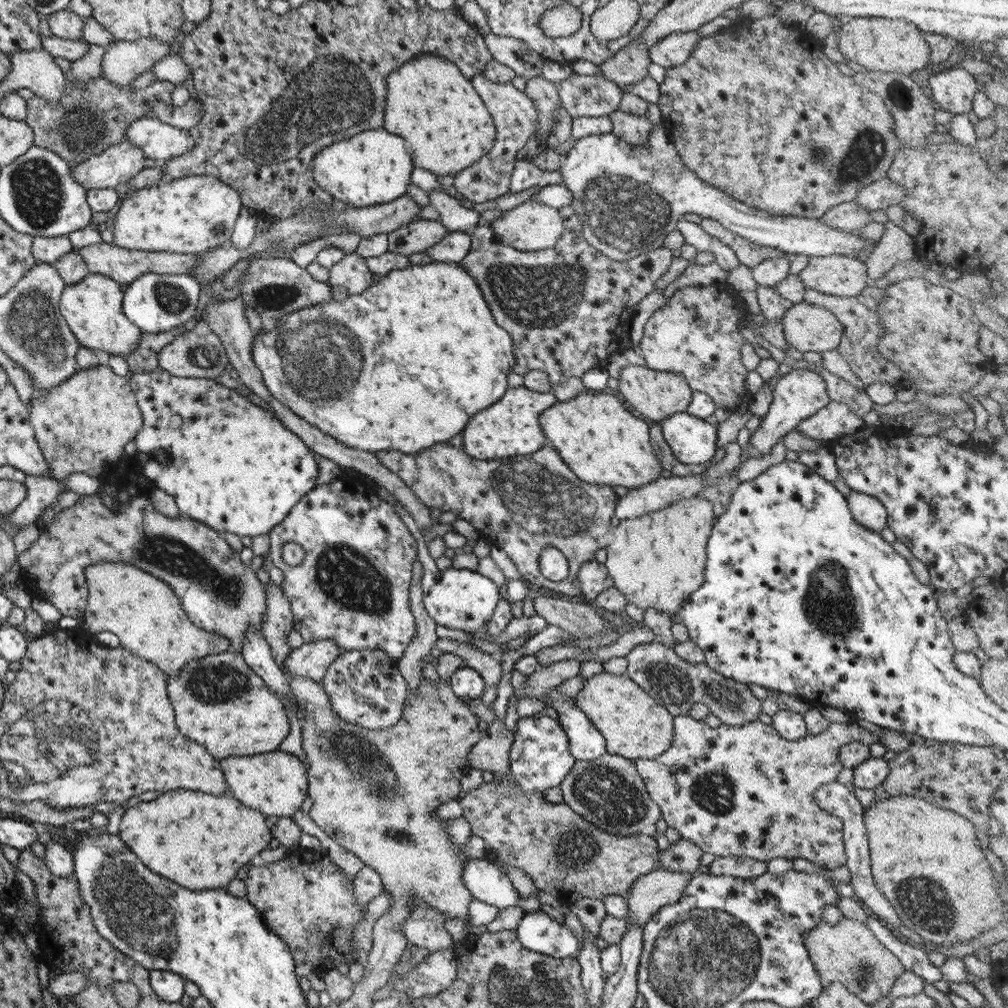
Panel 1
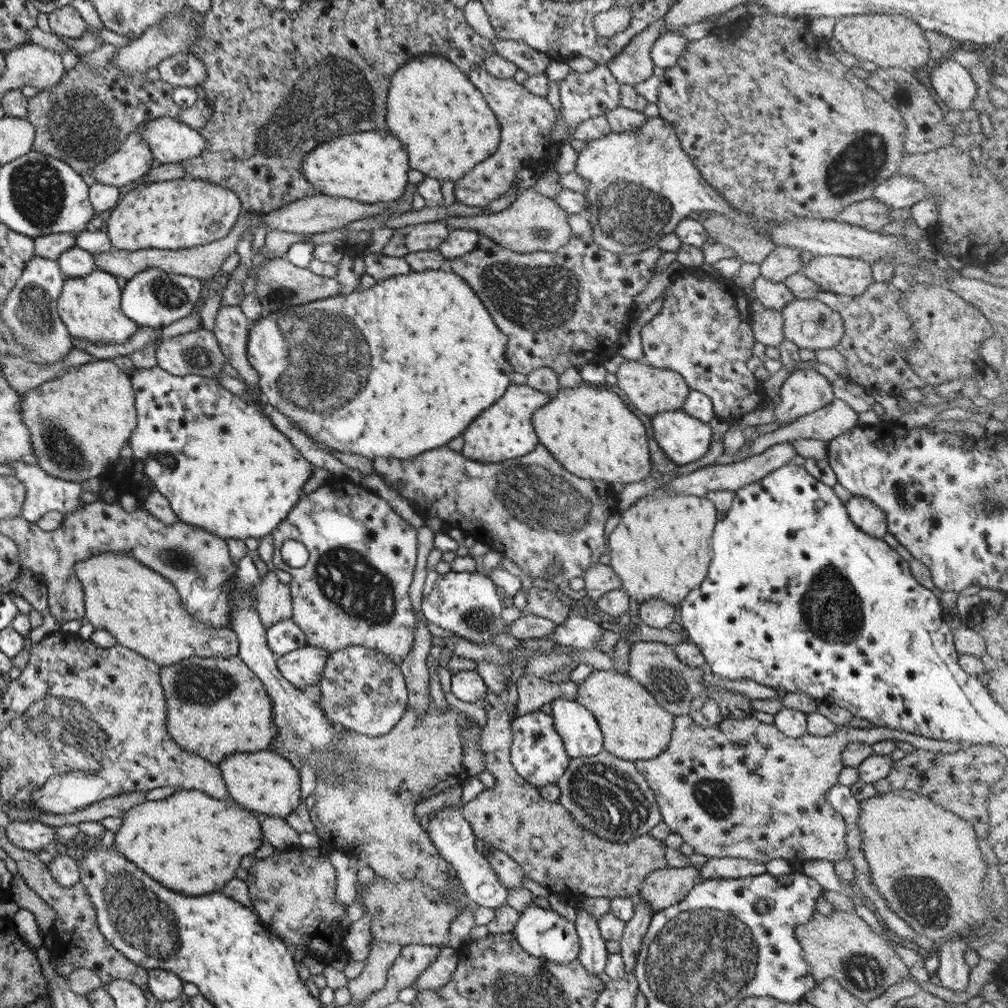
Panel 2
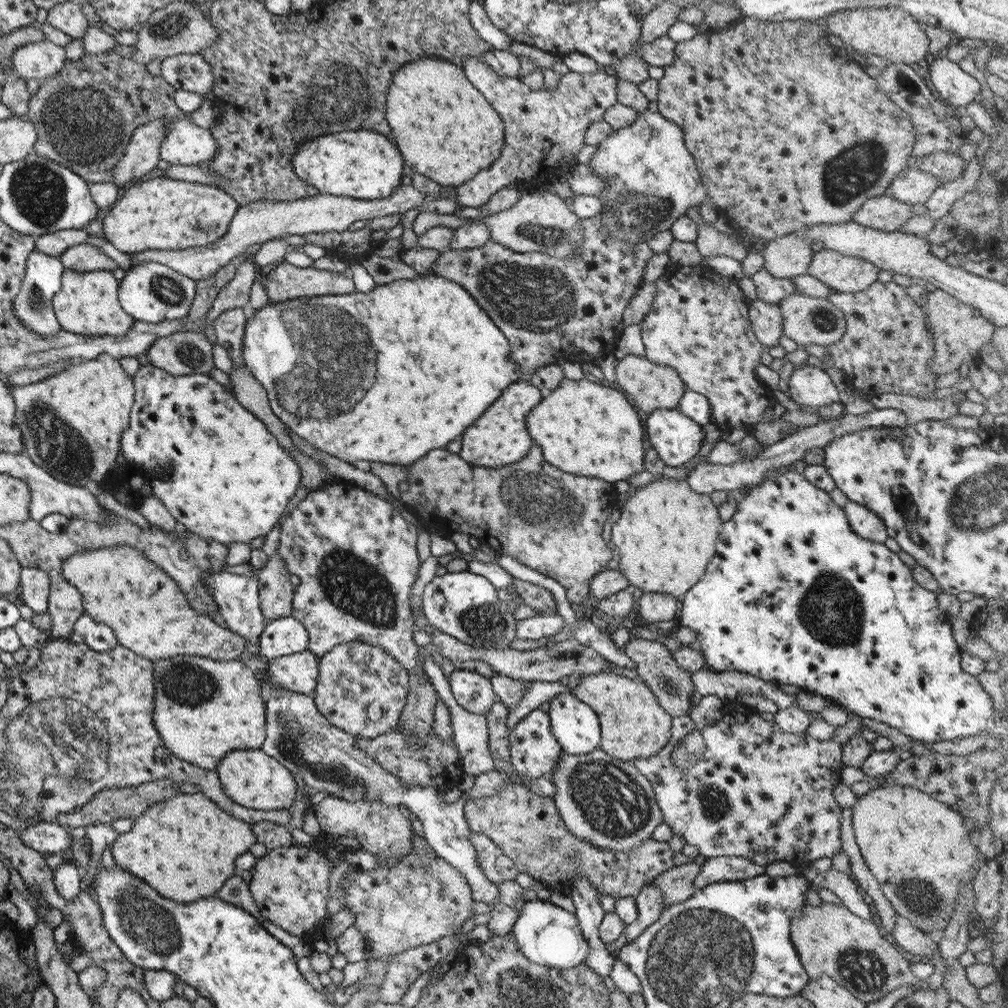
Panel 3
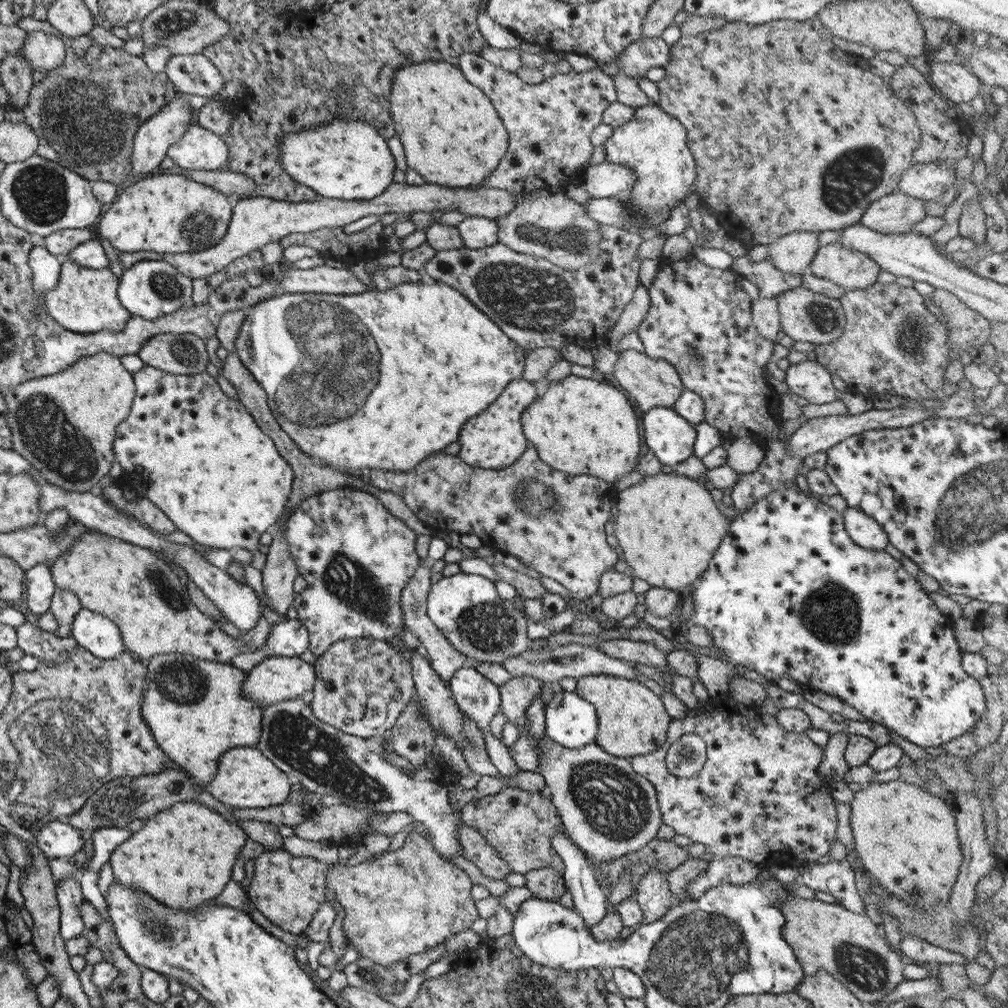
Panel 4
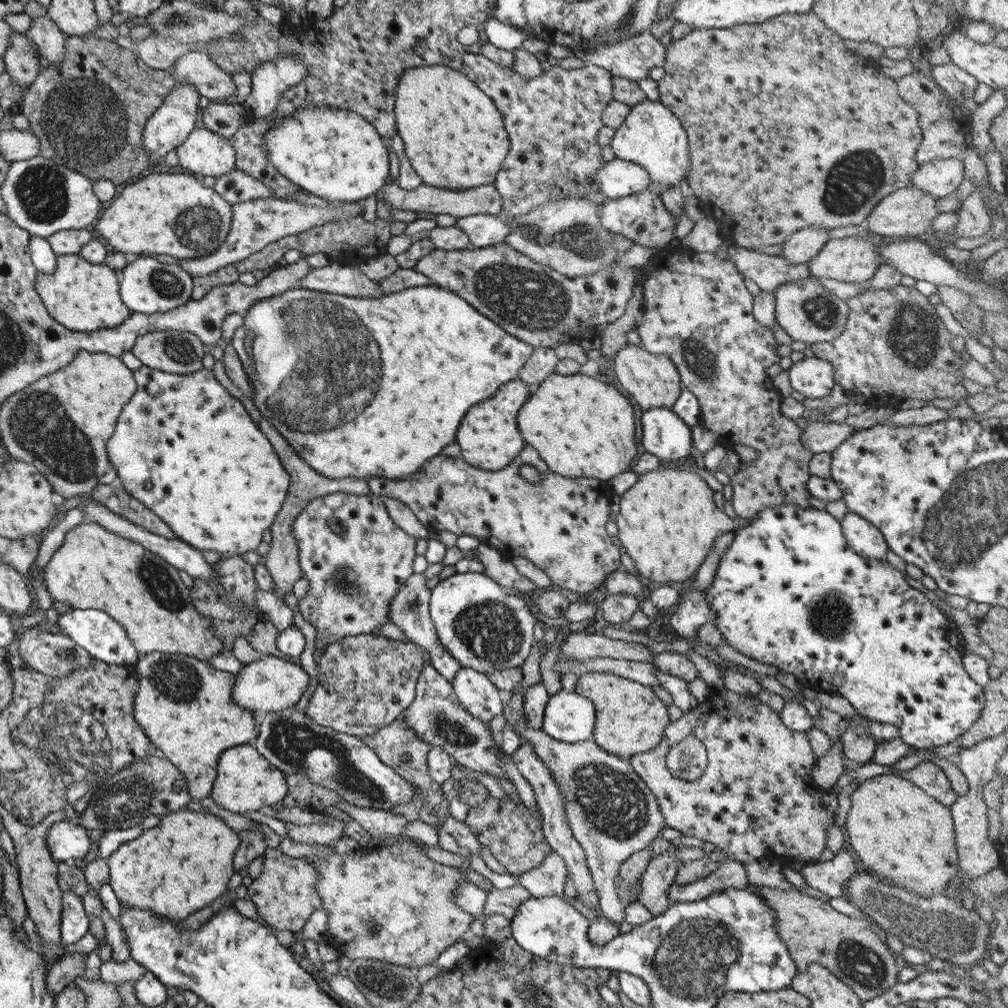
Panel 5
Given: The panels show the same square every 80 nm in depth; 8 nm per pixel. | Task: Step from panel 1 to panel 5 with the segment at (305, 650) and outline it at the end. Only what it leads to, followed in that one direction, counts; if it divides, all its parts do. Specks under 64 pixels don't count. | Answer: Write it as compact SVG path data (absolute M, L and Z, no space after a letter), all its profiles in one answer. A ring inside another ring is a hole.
M273 655L262 656L261 659L243 665L234 676L231 687L231 702L239 708L251 710L256 714L275 712L294 706L307 688L309 676L303 669L294 663L282 660Z

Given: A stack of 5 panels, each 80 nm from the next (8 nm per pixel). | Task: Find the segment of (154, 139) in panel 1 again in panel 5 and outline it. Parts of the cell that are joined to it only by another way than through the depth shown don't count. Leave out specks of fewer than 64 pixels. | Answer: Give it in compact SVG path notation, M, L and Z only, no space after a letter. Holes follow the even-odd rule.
M197 125L187 139L173 150L178 158L177 165L186 168L195 176L221 176L235 170L235 153L227 139Z

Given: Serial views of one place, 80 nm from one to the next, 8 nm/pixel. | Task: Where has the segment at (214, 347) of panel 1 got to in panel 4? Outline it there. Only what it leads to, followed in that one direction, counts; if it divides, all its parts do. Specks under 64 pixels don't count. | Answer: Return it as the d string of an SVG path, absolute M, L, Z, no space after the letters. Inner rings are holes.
M156 334L136 352L143 365L174 375L194 375L204 370L207 360L203 340L194 334Z

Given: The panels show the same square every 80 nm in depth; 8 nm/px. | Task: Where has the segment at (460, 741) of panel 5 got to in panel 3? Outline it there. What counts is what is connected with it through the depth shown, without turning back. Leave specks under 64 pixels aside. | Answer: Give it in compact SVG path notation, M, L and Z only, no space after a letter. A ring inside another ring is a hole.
M336 481L333 484L327 484L327 486L321 489L315 489L307 494L301 502L285 516L280 519L280 532L279 532L279 545L277 546L277 554L282 560L287 560L287 552L293 546L299 548L301 551L301 560L297 562L287 562L285 564L286 569L290 574L295 574L299 578L299 584L294 588L292 594L292 606L291 614L294 620L297 620L299 624L304 626L304 629L308 634L308 643L306 649L319 657L325 654L328 650L331 650L332 646L339 643L346 643L349 641L357 641L360 643L367 643L373 646L378 646L381 650L384 650L387 654L390 654L393 658L399 661L399 664L406 670L414 670L418 666L418 653L419 647L411 640L411 635L414 631L414 620L410 611L410 604L408 599L408 592L410 586L415 580L420 562L416 554L416 537L418 536L419 529L401 518L398 511L387 503L385 500L360 489L352 484L345 484L340 481Z

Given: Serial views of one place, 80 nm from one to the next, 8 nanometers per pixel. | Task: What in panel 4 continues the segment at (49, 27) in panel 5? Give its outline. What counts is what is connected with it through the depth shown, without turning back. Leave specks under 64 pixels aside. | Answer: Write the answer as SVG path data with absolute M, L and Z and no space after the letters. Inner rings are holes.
M31 32L27 34L23 45L19 56L29 64L31 72L37 69L49 72L63 63L66 49L65 39L55 38L43 32Z

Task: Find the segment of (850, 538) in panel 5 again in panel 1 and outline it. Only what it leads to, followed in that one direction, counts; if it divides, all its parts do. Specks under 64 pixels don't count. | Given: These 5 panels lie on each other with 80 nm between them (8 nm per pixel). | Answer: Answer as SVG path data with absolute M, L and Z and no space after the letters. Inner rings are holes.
M850 491L845 500L849 513L857 525L875 533L879 533L882 528L885 528L887 514L875 498L864 493Z

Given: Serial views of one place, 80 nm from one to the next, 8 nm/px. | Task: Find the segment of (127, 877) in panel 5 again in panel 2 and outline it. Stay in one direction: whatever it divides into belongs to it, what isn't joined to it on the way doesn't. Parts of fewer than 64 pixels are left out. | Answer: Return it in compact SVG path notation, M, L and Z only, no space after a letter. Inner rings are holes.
M177 790L163 799L145 801L130 808L121 818L121 827L114 833L112 846L167 890L181 892L183 896L220 891L225 882L235 876L239 860L253 854L263 843L260 819L252 811L239 806L232 799L219 802L198 790Z

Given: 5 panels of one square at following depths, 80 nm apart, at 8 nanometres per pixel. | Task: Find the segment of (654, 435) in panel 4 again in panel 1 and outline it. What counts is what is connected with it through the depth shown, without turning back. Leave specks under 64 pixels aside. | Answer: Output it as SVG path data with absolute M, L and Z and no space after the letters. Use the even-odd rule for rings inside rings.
M682 412L670 414L657 423L661 438L681 464L707 463L715 454L716 429L712 419L695 418Z

